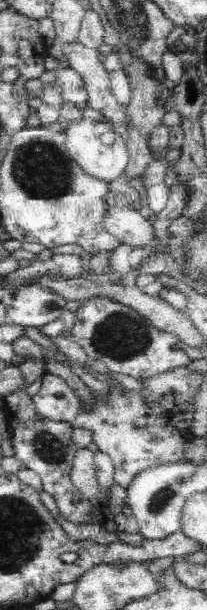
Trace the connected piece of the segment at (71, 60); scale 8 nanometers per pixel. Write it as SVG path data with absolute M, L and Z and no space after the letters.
M79 40L61 43L62 54L66 56L69 67L84 81L87 104L109 120L124 122L124 107L116 103L110 91L109 72L98 61L98 52L82 45Z

